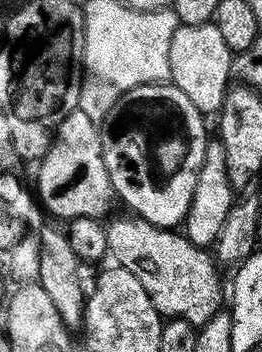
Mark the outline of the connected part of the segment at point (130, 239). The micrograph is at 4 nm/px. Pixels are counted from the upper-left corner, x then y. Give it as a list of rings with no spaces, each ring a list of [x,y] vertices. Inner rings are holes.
[[[133,214],[125,215],[106,224],[108,253],[112,260],[114,256],[117,267],[136,274],[160,315],[166,320],[183,320],[201,326],[223,311],[220,268],[207,249],[196,246],[181,231],[158,228]]]

